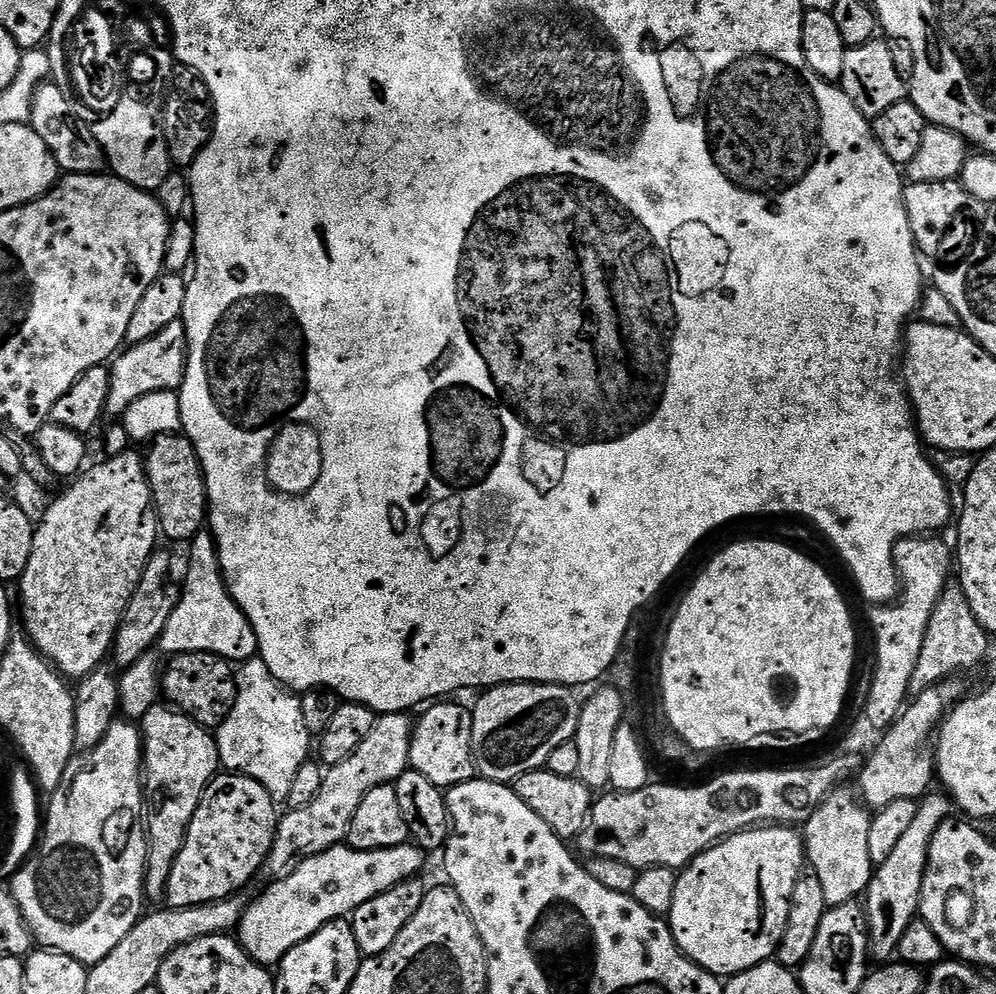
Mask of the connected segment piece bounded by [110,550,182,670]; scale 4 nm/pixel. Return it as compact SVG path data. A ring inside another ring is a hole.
M163 550L153 552L138 582L138 590L134 590L126 606L124 621L116 632L116 643L112 645L110 656L113 661L116 659L117 669L130 667L134 662L138 662L138 658L142 658L159 645L162 630L166 630L166 622L170 622L170 614L174 614L181 591L181 585L172 581L171 558Z

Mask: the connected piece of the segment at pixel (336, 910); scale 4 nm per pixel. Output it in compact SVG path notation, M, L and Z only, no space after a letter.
M409 842L402 846L394 846L386 850L358 850L348 847L347 843L336 844L317 856L308 860L301 860L288 876L281 876L271 881L265 892L260 892L251 901L247 901L244 913L238 925L238 939L240 945L248 952L252 960L265 966L279 965L283 958L294 946L306 942L322 926L332 920L342 920L351 917L354 909L362 906L362 902L370 902L370 898L378 898L378 894L386 894L390 886L398 886L398 882L417 879L424 868L426 853L424 849Z

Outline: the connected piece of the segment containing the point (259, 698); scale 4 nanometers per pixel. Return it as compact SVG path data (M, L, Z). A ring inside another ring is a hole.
M259 656L243 661L235 673L234 706L215 735L221 767L229 773L254 778L274 800L287 801L294 775L307 763L312 743L303 721L300 696L279 684Z

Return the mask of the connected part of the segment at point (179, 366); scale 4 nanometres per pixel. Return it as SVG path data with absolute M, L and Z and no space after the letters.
M183 319L170 322L166 330L146 338L146 342L125 347L111 361L112 377L110 378L110 398L106 398L105 413L112 418L123 417L124 411L138 398L155 392L176 392L184 381L188 365L188 339Z

